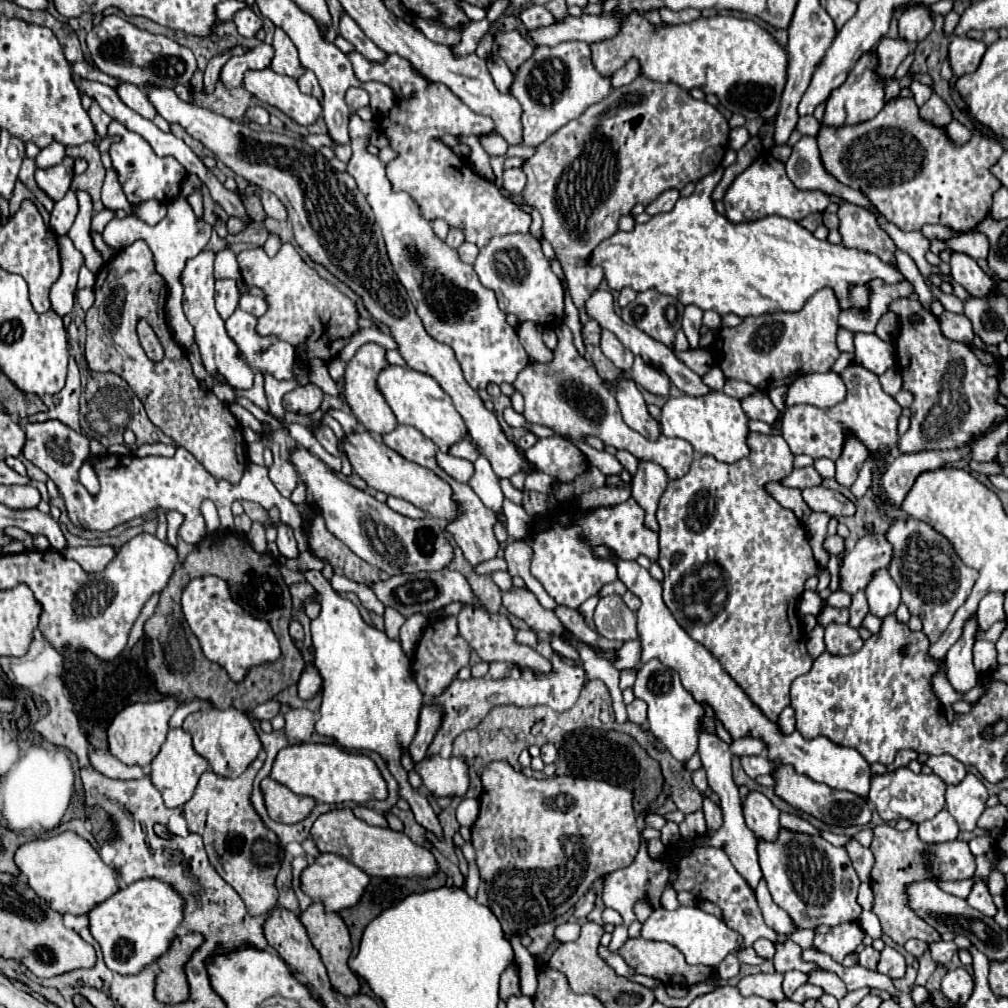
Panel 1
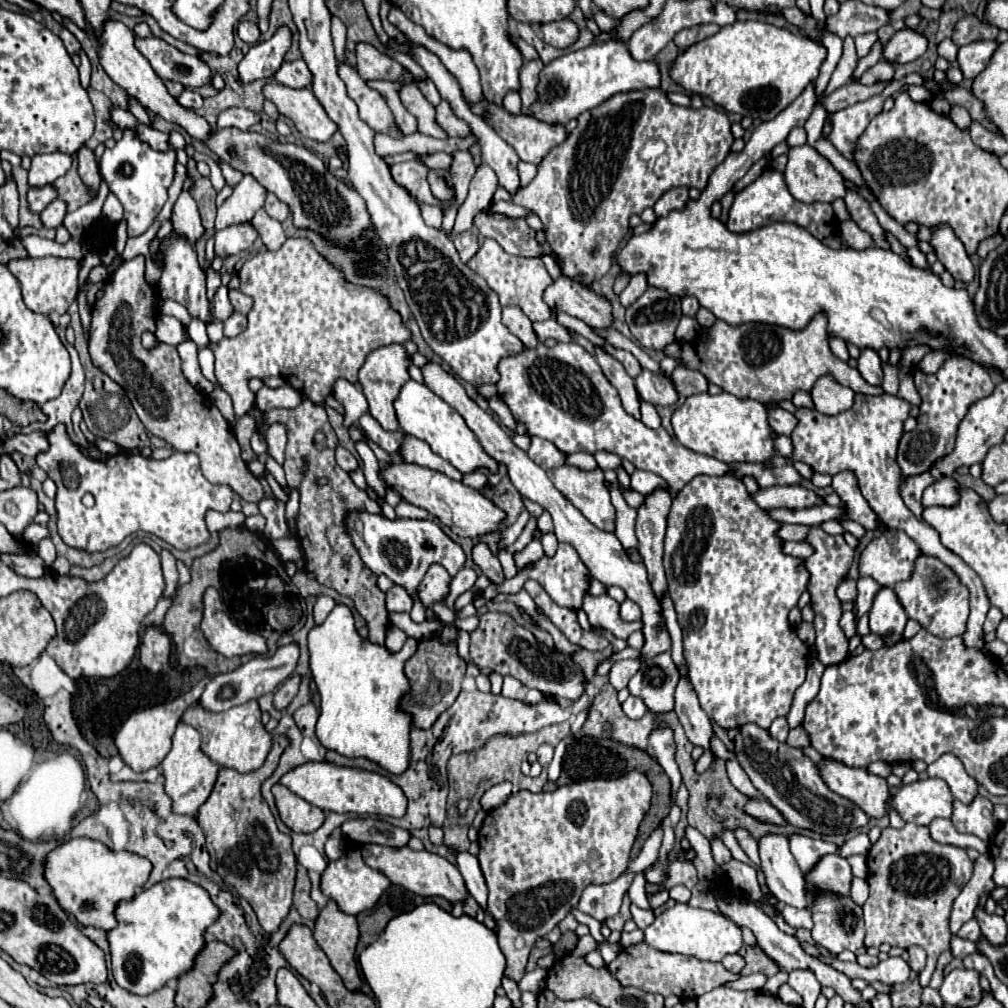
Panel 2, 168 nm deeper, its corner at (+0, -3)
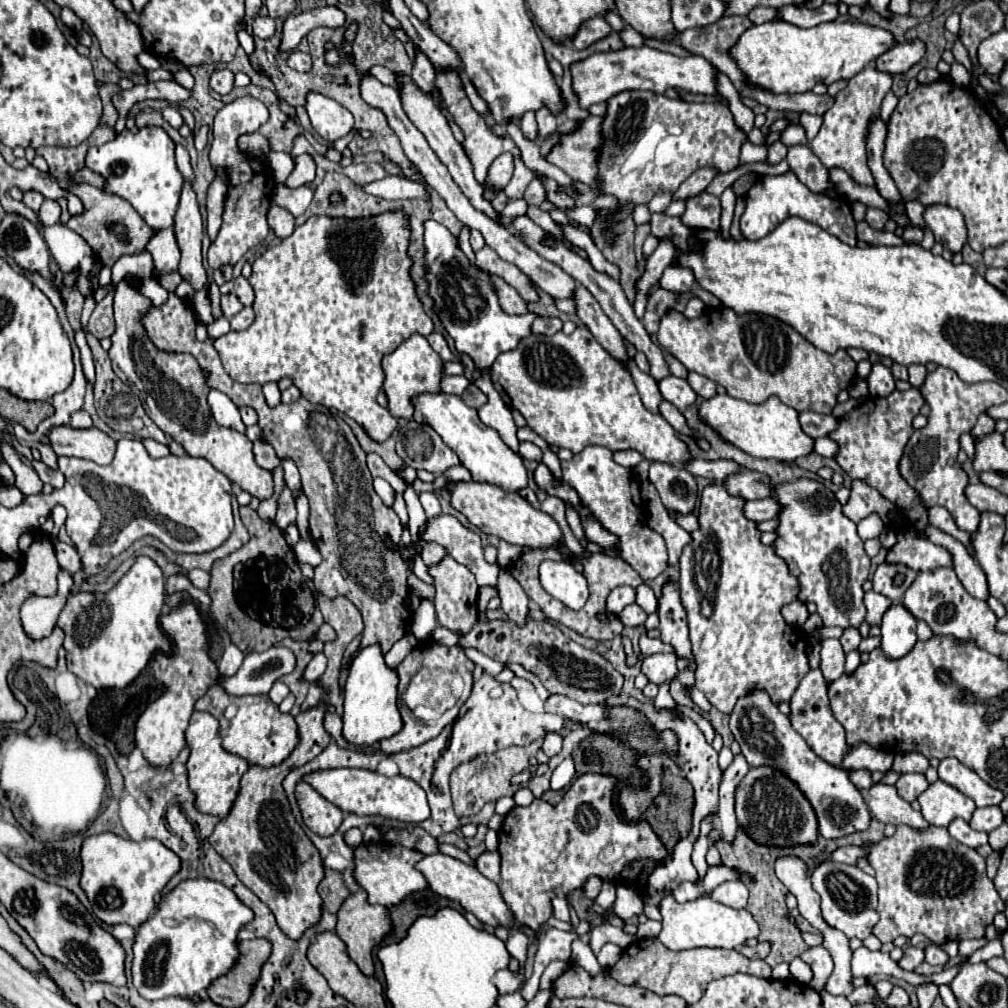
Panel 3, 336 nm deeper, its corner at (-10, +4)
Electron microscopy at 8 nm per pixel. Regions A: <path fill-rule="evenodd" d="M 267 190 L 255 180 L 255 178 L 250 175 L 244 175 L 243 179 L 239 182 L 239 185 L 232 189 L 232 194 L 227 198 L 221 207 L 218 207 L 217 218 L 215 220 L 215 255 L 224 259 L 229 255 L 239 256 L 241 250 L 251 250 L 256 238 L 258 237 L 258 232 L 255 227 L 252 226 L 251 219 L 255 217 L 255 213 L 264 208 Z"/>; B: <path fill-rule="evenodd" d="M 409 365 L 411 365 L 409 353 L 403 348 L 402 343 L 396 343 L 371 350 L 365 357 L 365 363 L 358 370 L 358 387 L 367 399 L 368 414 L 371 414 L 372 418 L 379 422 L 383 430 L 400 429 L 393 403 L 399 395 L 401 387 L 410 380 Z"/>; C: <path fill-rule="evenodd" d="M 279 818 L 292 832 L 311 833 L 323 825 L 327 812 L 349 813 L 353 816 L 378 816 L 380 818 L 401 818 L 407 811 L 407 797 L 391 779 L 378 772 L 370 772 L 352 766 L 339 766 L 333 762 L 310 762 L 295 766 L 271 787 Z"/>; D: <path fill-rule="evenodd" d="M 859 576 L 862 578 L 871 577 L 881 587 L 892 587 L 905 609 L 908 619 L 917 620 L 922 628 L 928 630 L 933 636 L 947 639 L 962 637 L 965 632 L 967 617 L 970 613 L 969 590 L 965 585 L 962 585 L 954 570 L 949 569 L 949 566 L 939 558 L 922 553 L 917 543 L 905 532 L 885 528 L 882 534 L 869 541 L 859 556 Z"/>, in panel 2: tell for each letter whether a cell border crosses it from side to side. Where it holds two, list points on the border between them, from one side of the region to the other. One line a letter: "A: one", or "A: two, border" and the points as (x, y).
A: two, border (249, 223), (235, 223), (216, 231)
B: one
C: two, border (278, 783), (288, 787), (310, 803), (317, 805), (324, 813)
D: two, border (922, 553), (913, 562), (910, 575), (891, 586)

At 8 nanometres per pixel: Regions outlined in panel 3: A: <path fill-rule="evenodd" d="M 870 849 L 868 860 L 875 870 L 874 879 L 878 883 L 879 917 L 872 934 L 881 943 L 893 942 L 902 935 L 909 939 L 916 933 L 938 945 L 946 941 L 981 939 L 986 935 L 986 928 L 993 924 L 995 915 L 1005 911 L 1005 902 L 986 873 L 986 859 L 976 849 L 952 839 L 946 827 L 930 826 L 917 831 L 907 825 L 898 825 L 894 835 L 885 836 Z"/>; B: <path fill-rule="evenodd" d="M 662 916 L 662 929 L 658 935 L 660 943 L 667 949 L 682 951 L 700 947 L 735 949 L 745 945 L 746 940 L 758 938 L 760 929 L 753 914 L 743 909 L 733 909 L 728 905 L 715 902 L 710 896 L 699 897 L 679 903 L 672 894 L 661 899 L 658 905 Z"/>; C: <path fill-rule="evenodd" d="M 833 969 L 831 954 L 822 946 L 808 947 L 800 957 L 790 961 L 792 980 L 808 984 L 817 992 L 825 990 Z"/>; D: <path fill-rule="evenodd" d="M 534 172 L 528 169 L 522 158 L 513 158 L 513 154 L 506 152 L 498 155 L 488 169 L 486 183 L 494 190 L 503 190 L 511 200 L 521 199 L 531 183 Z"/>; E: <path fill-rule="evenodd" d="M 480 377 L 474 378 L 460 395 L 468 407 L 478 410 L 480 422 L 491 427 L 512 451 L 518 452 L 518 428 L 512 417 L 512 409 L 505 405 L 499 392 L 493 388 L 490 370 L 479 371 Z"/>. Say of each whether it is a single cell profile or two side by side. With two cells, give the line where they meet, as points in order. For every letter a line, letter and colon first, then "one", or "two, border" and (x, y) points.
A: one
B: one
C: two, border (799, 958), (810, 967), (811, 979), (808, 983)
D: two, border (514, 158), (512, 175), (503, 189)
E: two, border (471, 382), (486, 397), (485, 402), (477, 409)

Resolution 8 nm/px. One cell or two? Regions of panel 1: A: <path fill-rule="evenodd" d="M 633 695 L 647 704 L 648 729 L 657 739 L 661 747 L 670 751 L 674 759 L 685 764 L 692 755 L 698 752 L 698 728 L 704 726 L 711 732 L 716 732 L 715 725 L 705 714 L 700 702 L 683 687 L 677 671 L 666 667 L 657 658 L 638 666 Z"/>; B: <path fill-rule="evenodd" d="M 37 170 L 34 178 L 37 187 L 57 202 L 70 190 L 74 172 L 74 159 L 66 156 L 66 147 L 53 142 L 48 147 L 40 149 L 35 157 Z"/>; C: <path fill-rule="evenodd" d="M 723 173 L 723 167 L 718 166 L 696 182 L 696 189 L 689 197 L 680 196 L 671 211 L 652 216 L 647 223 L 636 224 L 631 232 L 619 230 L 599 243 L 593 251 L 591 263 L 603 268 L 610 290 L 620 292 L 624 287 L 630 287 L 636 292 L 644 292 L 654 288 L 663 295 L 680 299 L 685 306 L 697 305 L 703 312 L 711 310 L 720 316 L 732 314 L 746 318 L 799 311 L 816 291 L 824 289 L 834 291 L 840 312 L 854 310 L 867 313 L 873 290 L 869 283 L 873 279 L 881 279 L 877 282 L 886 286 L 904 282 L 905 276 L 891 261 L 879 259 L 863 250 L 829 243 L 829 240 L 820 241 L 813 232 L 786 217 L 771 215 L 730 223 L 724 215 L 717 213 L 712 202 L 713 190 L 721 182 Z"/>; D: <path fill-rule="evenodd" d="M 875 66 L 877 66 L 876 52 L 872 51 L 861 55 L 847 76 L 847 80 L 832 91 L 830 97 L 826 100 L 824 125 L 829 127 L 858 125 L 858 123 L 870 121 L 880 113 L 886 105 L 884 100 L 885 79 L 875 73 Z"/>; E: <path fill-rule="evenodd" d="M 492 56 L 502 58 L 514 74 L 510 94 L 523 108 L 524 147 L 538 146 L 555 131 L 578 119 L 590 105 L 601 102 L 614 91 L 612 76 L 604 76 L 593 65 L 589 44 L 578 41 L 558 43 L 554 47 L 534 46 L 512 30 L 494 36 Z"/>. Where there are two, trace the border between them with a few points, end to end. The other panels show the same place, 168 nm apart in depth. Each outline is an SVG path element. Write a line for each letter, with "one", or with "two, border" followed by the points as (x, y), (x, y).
A: one
B: two, border (65, 155), (54, 166), (47, 169), (37, 169)
C: one
D: one
E: two, border (536, 46), (532, 54), (513, 73)

